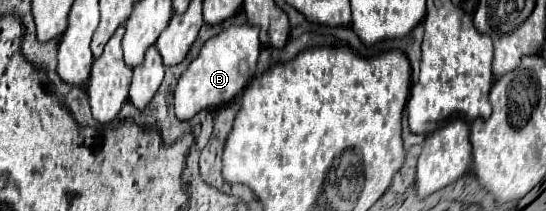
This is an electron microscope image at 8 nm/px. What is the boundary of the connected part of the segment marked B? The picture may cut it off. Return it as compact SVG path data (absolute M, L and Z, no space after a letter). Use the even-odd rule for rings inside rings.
M242 24L230 26L220 34L206 40L200 48L196 60L180 76L176 90L174 90L174 110L178 120L190 120L200 110L214 110L220 104L234 100L248 84L248 78L256 70L256 60L260 54L260 40L258 40L258 26Z

